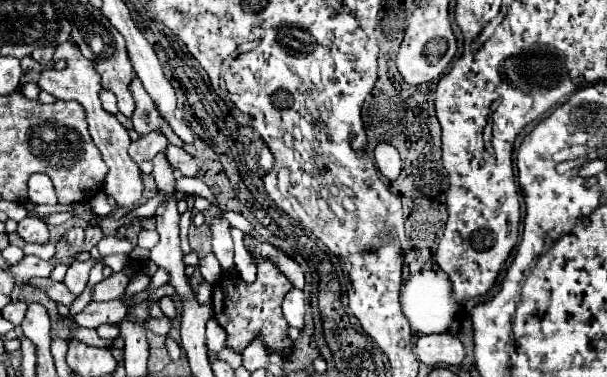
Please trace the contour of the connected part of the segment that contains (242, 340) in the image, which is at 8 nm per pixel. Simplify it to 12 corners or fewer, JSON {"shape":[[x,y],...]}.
{"shape":[[271,259],[257,281],[213,285],[213,317],[241,353],[259,335],[289,357],[281,301],[291,281]]}

